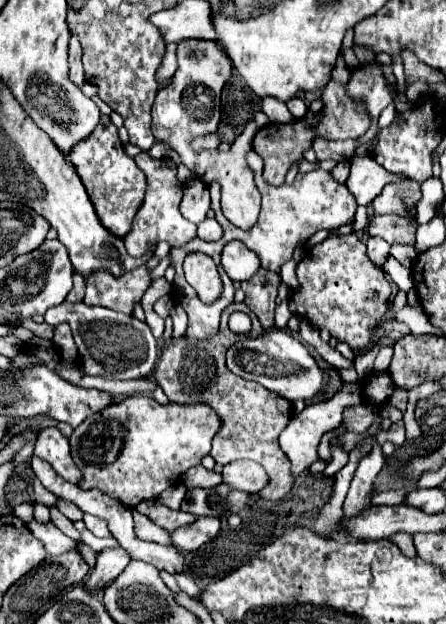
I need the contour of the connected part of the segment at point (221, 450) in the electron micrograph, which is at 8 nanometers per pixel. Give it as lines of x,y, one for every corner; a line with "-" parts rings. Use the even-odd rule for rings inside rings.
231,303
221,315
221,329
215,337
211,337
207,341
179,337
173,343
163,347
157,367
155,367
155,381
165,391
165,395
169,397
171,403
209,405
211,409
215,409
221,419
221,429
213,437
211,457
221,465
227,465
229,461
235,461
235,459
257,461
269,475
269,483
267,483
267,487
263,487
263,491
259,491
259,497
263,497
267,501
279,501
281,497
285,497
291,491
291,487
295,483
291,477
291,471
289,471
291,463
277,443
283,427
287,427
287,423
293,417
291,403
287,399
267,391
263,385
259,385
255,381
247,381
247,379
239,379
237,375
231,375
231,371
227,371
227,363
225,363
225,353
231,345
235,345
239,339
251,339
261,333
263,333
263,327
261,327
257,315
245,303
-
233,311
243,311
251,317
253,327
255,327
253,335
251,333
235,335
229,331
227,319

